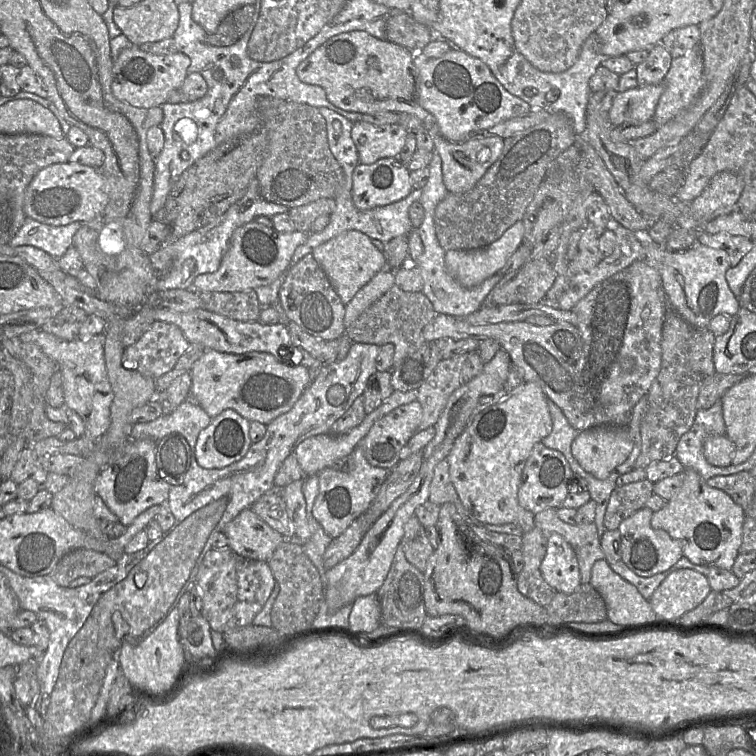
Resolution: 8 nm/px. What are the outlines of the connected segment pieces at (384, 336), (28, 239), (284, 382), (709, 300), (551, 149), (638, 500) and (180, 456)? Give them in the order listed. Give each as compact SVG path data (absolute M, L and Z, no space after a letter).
M394 285L380 299L369 306L345 329L345 336L352 343L365 343L377 346L394 345L393 367L404 358L416 352L425 343L424 327L437 315L431 301L423 292L406 292Z
M26 217L23 226L10 241L10 245L12 247L33 246L59 259L73 246L73 237L81 226L81 222L52 226Z
M207 349L192 365L191 394L211 418L230 408L245 419L268 425L288 412L310 385L309 369L279 362L266 352L222 353Z
M641 234L645 248L645 261L660 274L669 307L696 328L708 328L710 320L717 314L733 316L740 308L738 297L730 290L725 273L729 267L727 253L695 243L684 251L669 251L664 245L646 240Z
M550 113L541 123L504 139L503 150L476 185L465 193L448 193L436 206L434 225L440 246L449 250L484 248L522 220L546 170L579 137L564 113Z
M647 478L616 486L610 494L604 515L605 529L618 529L624 519L645 507L645 502L652 494L653 483Z
M171 433L156 442L157 476L171 487L183 483L190 467L192 450L185 437Z

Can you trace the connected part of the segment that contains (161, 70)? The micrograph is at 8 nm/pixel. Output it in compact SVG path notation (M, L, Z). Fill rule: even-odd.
M137 46L122 50L113 61L112 92L114 96L138 108L151 108L167 103L169 94L180 90L187 77L190 58L181 52L169 55L155 55L142 51Z

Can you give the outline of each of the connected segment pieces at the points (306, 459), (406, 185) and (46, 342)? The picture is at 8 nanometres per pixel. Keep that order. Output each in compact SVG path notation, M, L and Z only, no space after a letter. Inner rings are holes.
M418 389L407 392L394 391L388 399L386 399L373 412L367 414L363 421L350 431L340 435L324 433L303 440L295 448L294 455L306 477L318 474L320 471L327 467L337 467L339 464L341 464L341 467L343 467L348 459L348 456L359 445L360 441L366 436L376 421L381 419L392 410L398 408L399 406L416 401L417 396Z
M398 157L379 159L373 164L359 163L352 174L351 196L360 210L392 204L413 189L410 171Z
M33 330L19 338L22 343L38 345L57 364L63 380L64 406L80 415L85 426L84 436L97 439L104 435L110 426L110 407L114 399L105 364L104 333L66 341L42 330Z

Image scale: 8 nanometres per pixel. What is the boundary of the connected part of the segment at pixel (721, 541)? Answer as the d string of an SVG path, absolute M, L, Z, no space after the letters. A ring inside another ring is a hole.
M684 469L684 481L680 490L665 506L653 512L651 527L666 531L682 546L682 554L693 564L717 566L731 570L742 540L744 509L723 490L707 485L695 470Z

